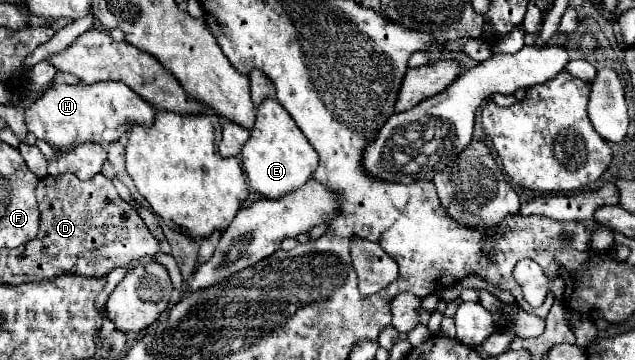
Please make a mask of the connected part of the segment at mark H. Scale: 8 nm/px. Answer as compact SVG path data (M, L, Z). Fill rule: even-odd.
M99 81L93 85L65 85L55 83L41 99L37 99L25 111L25 123L29 133L47 141L55 149L71 149L85 141L113 143L119 141L133 125L151 127L155 121L155 107L131 91L125 83Z

